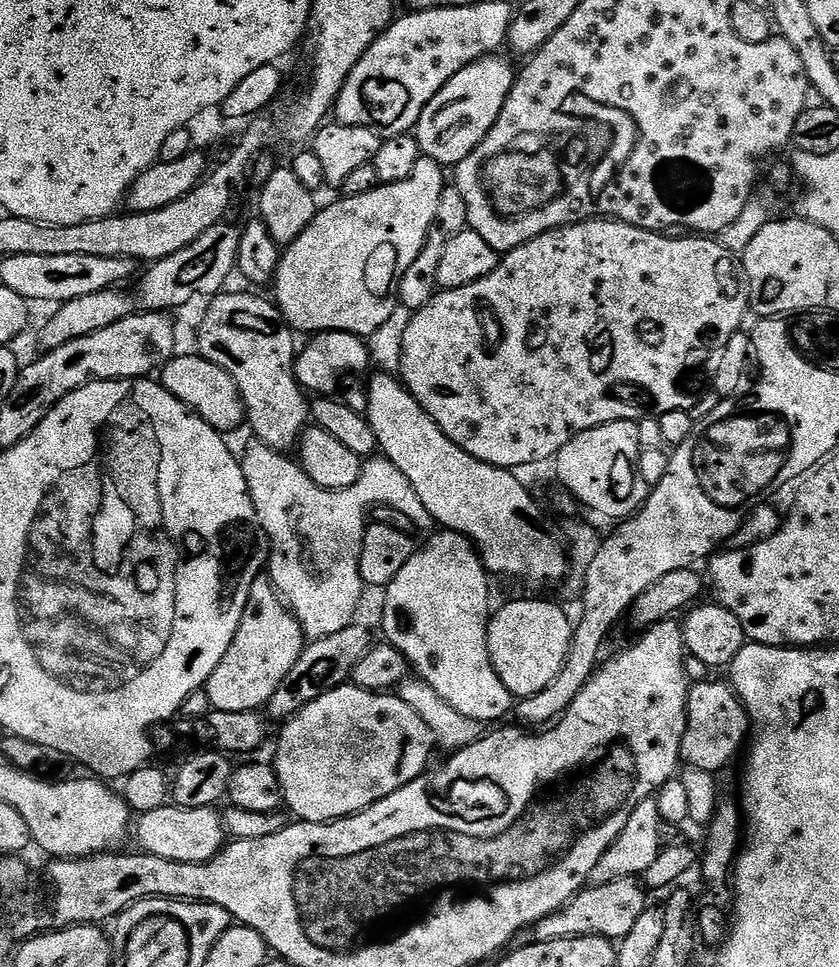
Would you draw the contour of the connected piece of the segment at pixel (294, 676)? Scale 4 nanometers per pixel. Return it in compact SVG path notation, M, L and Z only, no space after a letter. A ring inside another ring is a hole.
M353 626L338 630L338 634L330 634L329 637L313 639L305 647L304 653L294 662L290 674L274 690L274 694L268 699L266 712L273 721L287 722L301 712L310 702L314 702L322 694L329 692L331 688L339 688L340 685L349 683L356 664L366 655L369 648L373 647L374 639L364 628Z

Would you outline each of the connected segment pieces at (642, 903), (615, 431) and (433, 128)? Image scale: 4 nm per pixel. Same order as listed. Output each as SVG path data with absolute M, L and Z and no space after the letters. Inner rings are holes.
M620 876L617 880L606 881L605 884L593 883L585 886L562 909L535 924L535 937L539 941L560 940L570 936L605 936L613 942L623 940L650 904L645 885L637 877L636 880L632 876Z
M620 420L609 424L599 424L585 432L579 432L554 457L556 476L560 479L563 491L576 500L577 505L589 508L600 516L609 516L612 522L623 522L636 515L648 499L649 484L638 474L638 458L642 449L639 444L639 426L634 420Z
M493 54L475 60L470 66L458 70L446 86L436 95L435 102L428 104L416 119L414 135L420 144L420 151L429 160L437 160L441 166L455 166L468 158L468 155L486 138L486 134L496 123L498 114L502 114L504 103L512 93L512 85L516 83L517 73L503 60L503 55Z

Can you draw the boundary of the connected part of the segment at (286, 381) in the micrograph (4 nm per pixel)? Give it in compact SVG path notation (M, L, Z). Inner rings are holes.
M228 290L217 295L209 304L212 305L205 310L204 321L200 324L199 355L222 366L222 370L226 370L230 378L234 378L240 397L244 399L247 423L252 423L257 436L255 439L259 443L282 453L295 449L305 428L310 424L310 400L295 376L298 345L296 346L297 337L293 329L288 327L288 321L281 316L280 309L271 299L263 300L262 297L251 296L248 292Z

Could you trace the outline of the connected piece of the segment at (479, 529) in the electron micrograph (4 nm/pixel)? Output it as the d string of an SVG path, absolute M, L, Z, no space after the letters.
M380 372L366 387L366 395L368 397L367 418L370 426L376 435L376 443L379 451L382 453L385 460L394 462L394 466L398 466L398 470L402 470L402 474L406 474L406 478L410 478L410 486L414 486L414 494L418 494L418 498L422 498L422 506L426 506L426 510L430 510L430 514L436 519L437 525L441 529L449 532L456 532L459 536L465 536L467 540L472 542L472 547L475 548L477 554L480 555L480 561L483 562L485 569L493 577L509 576L512 580L521 580L524 584L552 584L555 580L563 581L570 572L570 560L564 552L560 549L560 544L554 537L548 533L548 528L544 525L544 512L538 505L532 501L532 496L528 493L528 488L519 480L515 471L506 468L495 468L486 462L482 462L478 458L474 458L470 454L466 454L466 450L462 450L451 440L446 438L446 434L436 423L430 418L430 414L426 414L426 410L419 402L412 397L411 392L404 387L403 383L395 375L387 376L386 373Z

